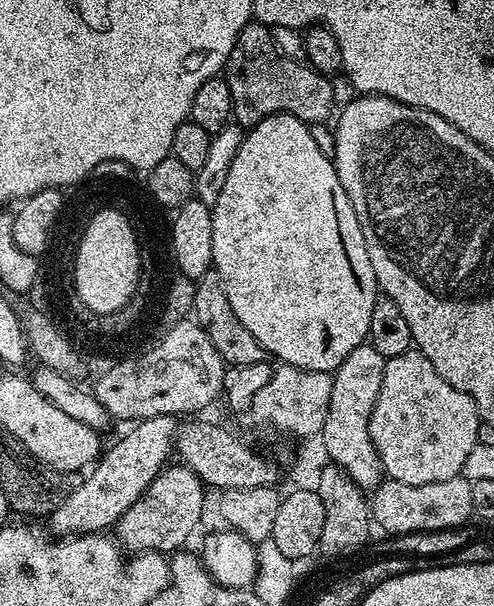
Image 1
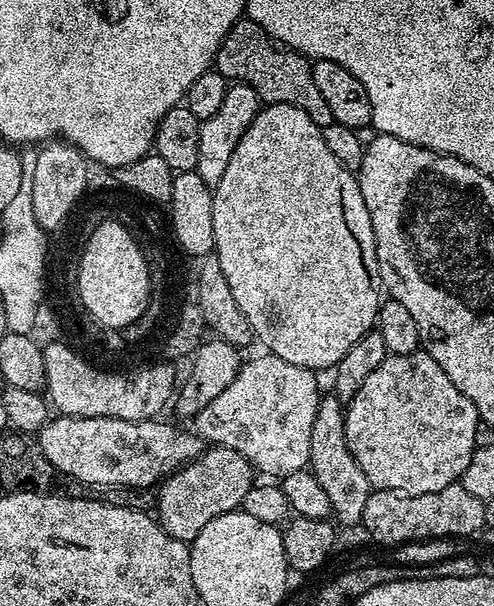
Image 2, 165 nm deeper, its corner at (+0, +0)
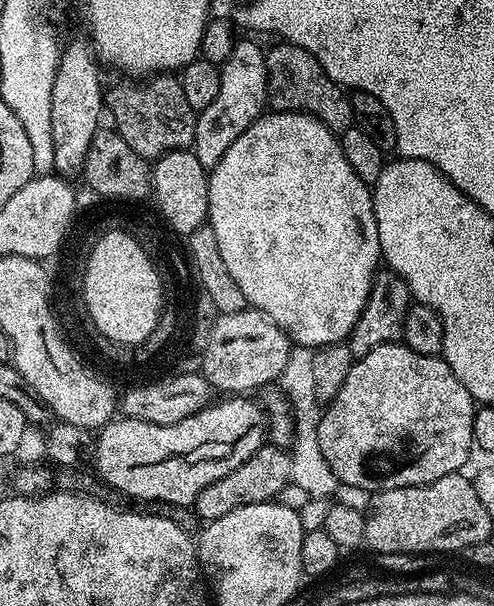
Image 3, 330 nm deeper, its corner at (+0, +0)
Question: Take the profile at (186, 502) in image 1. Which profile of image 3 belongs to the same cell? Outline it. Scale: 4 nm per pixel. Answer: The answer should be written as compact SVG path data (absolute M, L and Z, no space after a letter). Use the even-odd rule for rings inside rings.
M266 442L238 470L230 470L226 478L218 478L198 494L194 511L201 521L209 522L222 518L224 514L237 510L238 507L250 506L252 503L275 501L287 484L291 484L291 458L287 447L275 442Z

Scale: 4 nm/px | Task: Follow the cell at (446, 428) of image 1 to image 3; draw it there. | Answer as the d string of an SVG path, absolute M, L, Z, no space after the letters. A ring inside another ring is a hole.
M403 342L374 346L370 354L353 363L342 390L327 401L320 413L318 441L330 470L340 482L360 486L370 493L382 488L405 488L438 482L446 474L463 469L468 455L474 452L472 431L477 403L471 394L454 378L454 370L440 356L423 356L410 350Z

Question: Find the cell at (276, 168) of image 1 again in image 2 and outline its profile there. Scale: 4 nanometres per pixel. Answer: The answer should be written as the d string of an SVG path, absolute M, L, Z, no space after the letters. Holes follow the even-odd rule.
M269 104L261 107L254 122L242 134L242 142L238 142L238 150L230 157L226 165L226 174L222 174L222 182L214 186L212 194L214 206L214 255L222 266L222 274L226 274L226 282L234 294L242 314L246 314L246 322L250 322L253 337L265 344L271 355L282 358L286 362L294 362L294 366L302 366L313 370L320 368L335 369L336 363L344 357L346 350L362 338L362 334L373 331L377 323L382 303L382 285L380 267L376 253L374 226L370 222L370 210L366 210L366 202L362 198L359 179L342 162L337 162L334 154L326 146L323 131L302 110L289 104Z

